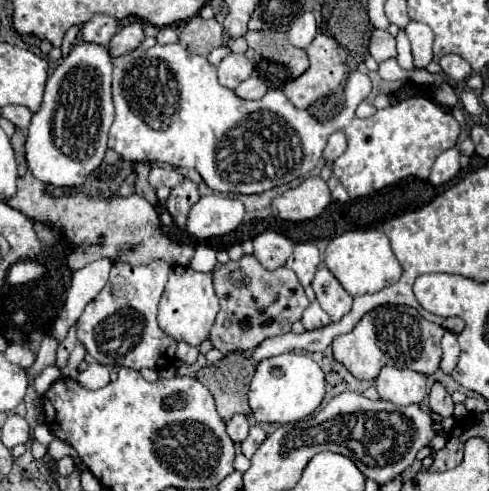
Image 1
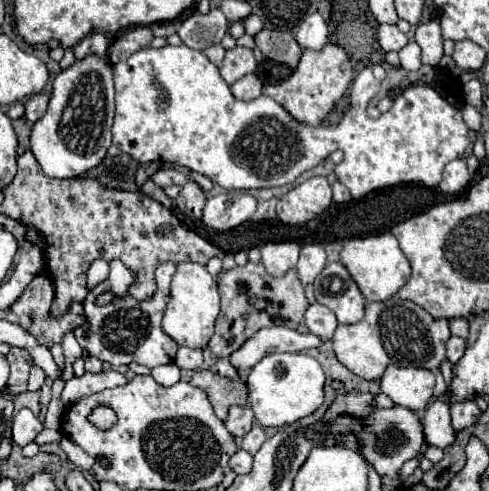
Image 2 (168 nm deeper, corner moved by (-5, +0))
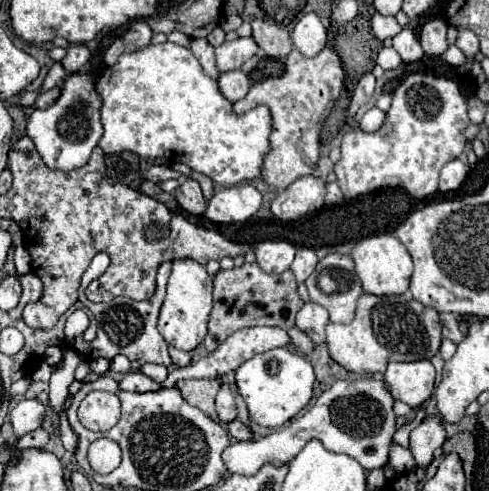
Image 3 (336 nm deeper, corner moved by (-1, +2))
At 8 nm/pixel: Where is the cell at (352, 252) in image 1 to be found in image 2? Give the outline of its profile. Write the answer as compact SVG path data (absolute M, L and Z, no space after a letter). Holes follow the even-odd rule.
M389 232L367 236L367 238L345 240L343 248L341 248L341 264L345 264L345 268L349 270L349 274L355 280L355 284L359 286L361 294L369 302L379 302L379 300L391 298L411 276L409 262L405 258L405 254L401 252L397 238Z

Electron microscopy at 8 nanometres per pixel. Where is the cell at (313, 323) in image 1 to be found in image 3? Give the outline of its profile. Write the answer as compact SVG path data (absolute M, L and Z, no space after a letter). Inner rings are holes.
M307 302L299 312L297 312L297 328L303 330L313 344L323 344L325 342L325 326L329 324L329 314L323 306L315 302Z

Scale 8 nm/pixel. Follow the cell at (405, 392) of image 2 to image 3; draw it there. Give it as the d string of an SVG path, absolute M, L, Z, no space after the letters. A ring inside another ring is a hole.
M429 360L391 362L383 378L395 400L419 408L433 392L435 368Z

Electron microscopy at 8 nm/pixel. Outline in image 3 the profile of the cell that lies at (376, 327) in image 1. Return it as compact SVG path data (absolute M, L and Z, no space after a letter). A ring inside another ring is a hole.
M363 294L357 302L355 320L351 324L329 324L327 326L327 346L331 358L341 364L349 372L357 374L383 374L385 366L393 360L411 362L411 360L431 360L441 346L441 322L439 314L433 308L423 306L421 302L409 298L409 294L401 296L373 296Z

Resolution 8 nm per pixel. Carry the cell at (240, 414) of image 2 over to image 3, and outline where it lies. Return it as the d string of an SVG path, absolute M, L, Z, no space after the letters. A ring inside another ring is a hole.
M221 384L221 390L217 392L217 398L215 398L215 408L217 408L219 420L225 424L231 422L233 418L237 418L235 396L233 396L233 390L229 384Z

